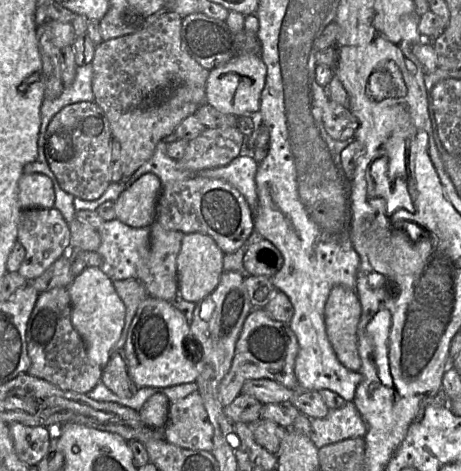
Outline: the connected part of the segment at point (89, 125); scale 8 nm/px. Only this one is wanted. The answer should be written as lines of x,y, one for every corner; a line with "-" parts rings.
78,102
63,107
50,121
44,143
46,160
60,187
82,200
100,198
112,183
111,142
109,121
95,102

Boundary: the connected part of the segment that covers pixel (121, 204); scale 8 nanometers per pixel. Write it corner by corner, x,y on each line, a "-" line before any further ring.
144,174
114,202
116,219
133,228
151,226
161,190
161,181
155,174

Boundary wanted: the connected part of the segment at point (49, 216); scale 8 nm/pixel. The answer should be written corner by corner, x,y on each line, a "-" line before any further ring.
54,207
50,209
22,209
18,221
17,241
25,249
25,258
17,271
29,282
41,276
56,260
70,250
69,223

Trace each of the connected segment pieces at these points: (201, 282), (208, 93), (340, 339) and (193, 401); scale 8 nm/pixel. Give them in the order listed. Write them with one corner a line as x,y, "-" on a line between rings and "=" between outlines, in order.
203,233
185,234
177,257
178,293
188,301
198,303
209,296
217,287
223,269
224,252
215,240
=
239,55
222,66
209,71
205,87
205,103
223,113
237,117
241,115
258,117
266,75
267,67
261,56
=
334,286
324,308
326,333
338,360
354,372
361,367
357,336
360,317
361,303
355,290
=
197,390
170,403
163,438
184,449
212,451
213,426

